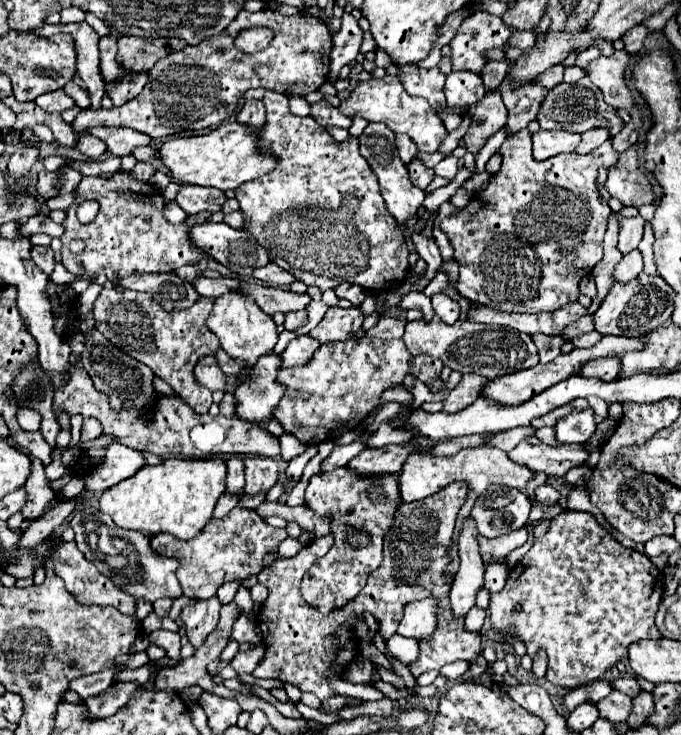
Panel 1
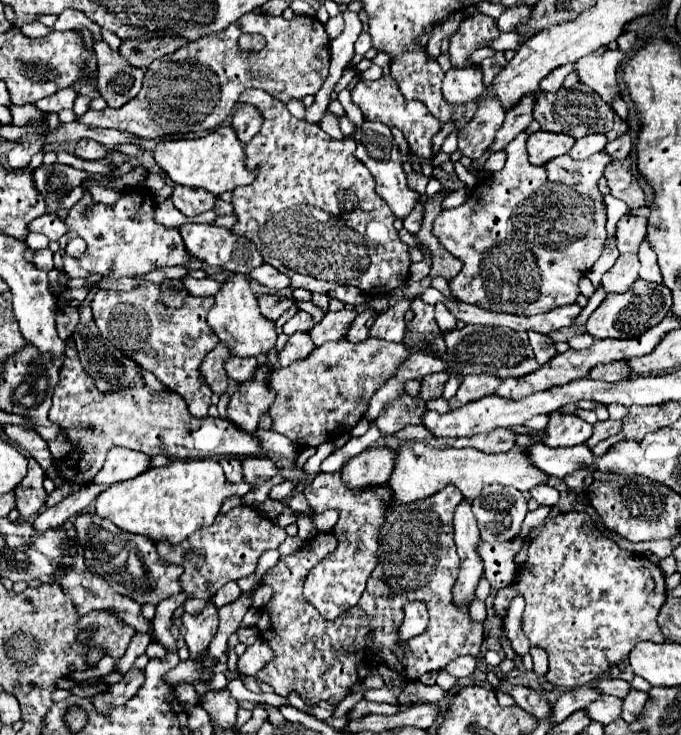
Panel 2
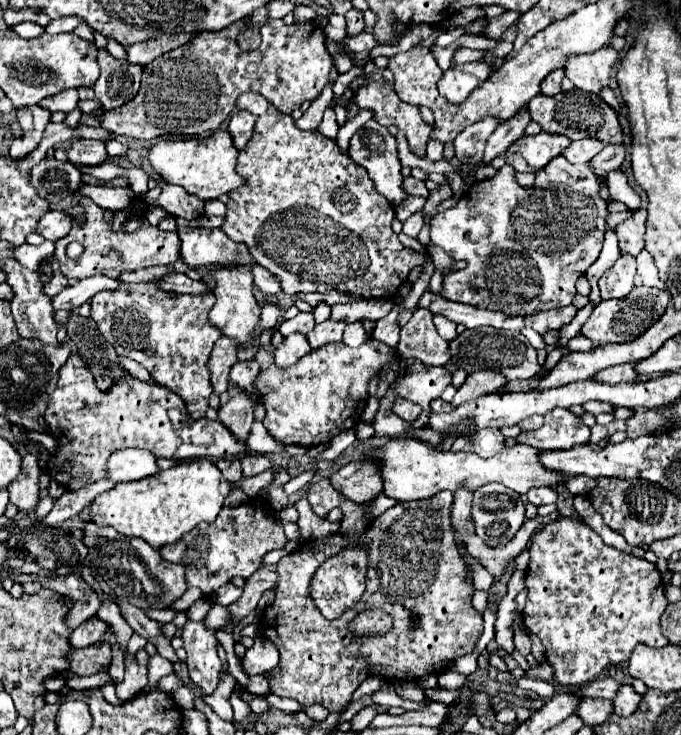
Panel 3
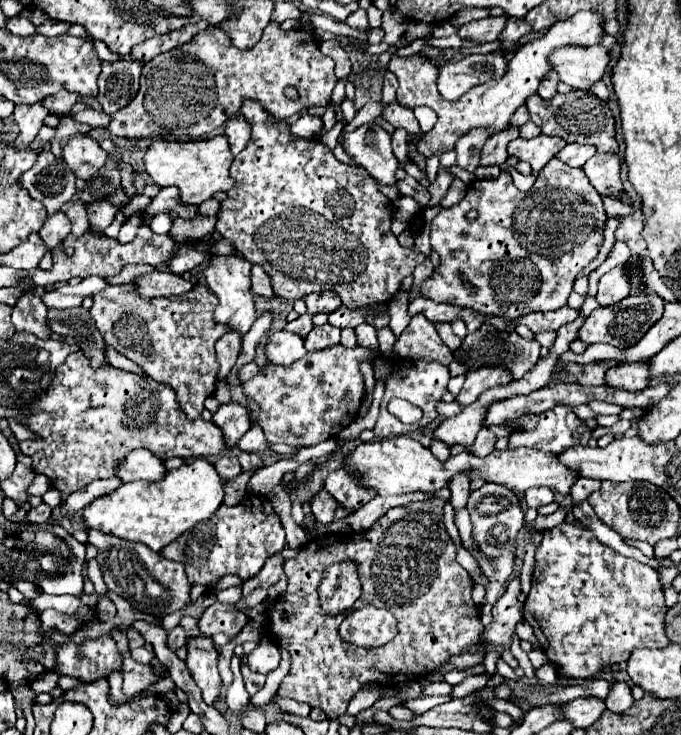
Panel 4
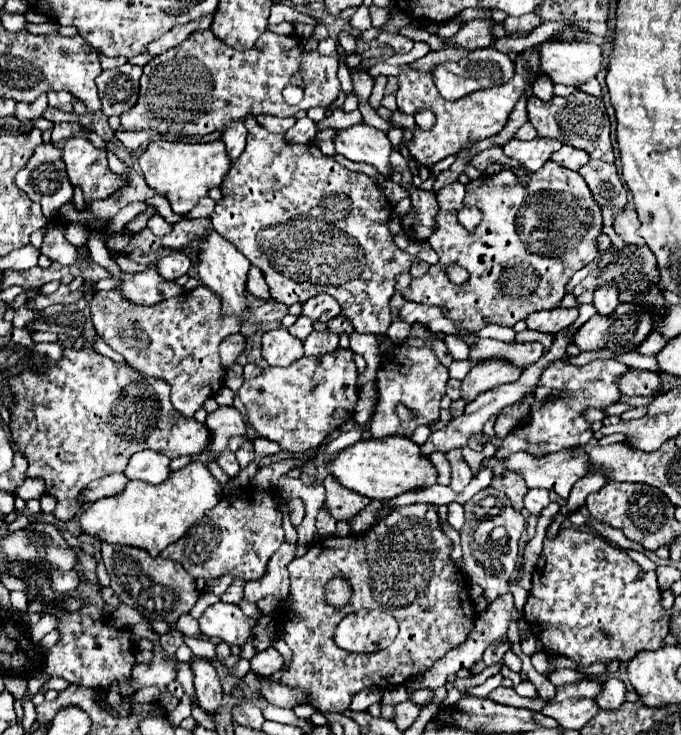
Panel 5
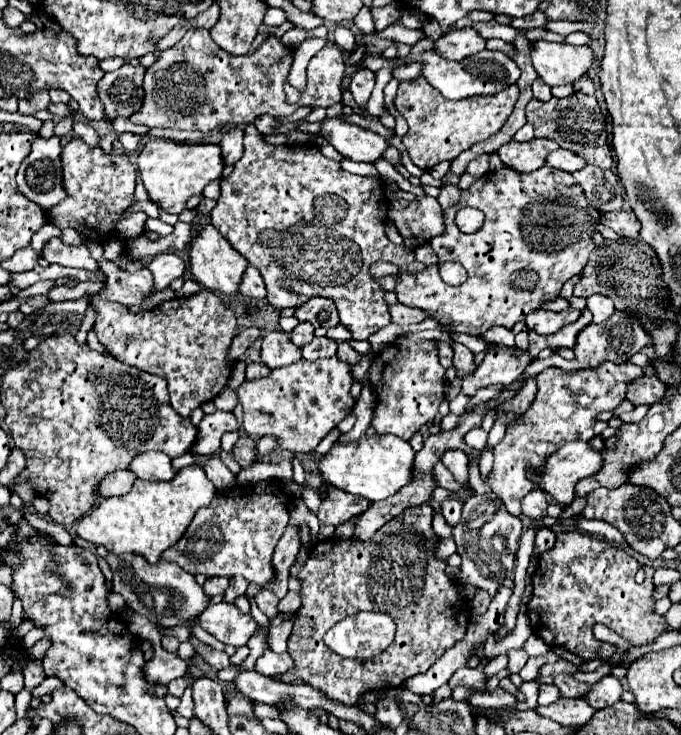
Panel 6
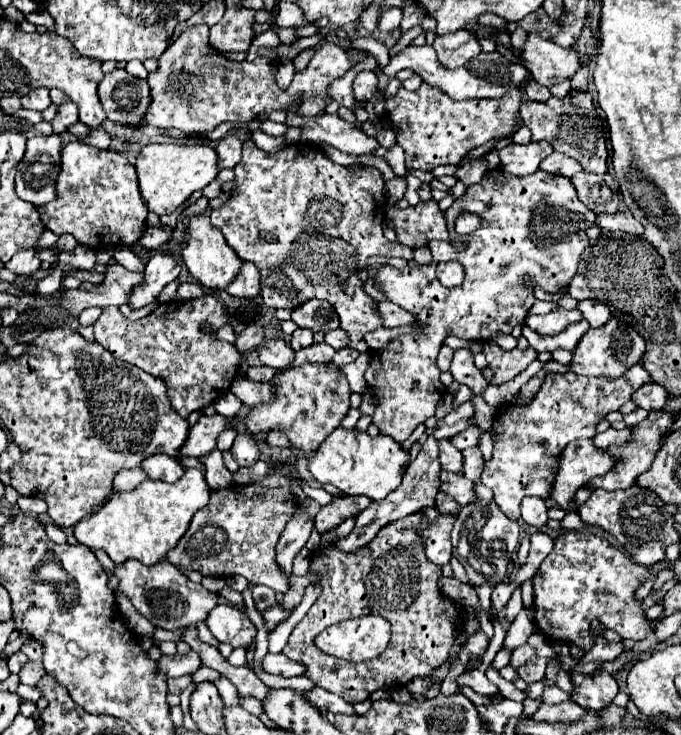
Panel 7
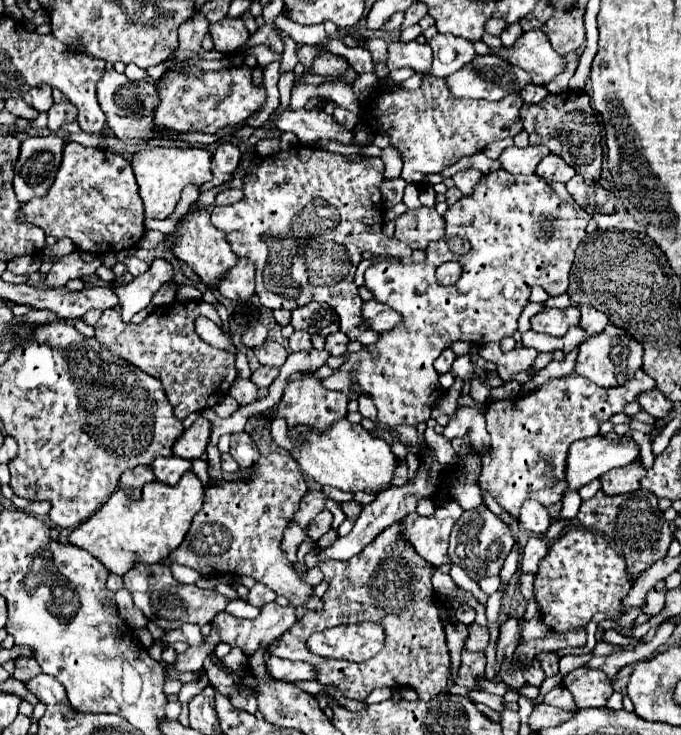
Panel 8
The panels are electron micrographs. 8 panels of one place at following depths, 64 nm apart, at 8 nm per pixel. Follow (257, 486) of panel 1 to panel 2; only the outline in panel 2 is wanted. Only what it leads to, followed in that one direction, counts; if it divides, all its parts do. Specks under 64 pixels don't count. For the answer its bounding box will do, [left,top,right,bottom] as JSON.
[244,456,278,490]

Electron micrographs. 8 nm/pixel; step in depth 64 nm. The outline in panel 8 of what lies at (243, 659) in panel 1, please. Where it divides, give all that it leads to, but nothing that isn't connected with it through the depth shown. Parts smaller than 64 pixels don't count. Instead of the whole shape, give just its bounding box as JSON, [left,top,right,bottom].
[266,656,314,682]

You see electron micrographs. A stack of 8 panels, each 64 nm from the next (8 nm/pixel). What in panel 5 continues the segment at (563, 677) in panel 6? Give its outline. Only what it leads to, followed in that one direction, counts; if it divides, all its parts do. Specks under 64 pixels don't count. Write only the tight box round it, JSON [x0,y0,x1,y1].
[550,680,602,704]

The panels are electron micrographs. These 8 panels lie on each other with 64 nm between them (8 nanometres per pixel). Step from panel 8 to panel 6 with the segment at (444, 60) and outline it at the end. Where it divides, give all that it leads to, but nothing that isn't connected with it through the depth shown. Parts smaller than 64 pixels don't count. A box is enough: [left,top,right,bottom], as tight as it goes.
[434,26,486,62]

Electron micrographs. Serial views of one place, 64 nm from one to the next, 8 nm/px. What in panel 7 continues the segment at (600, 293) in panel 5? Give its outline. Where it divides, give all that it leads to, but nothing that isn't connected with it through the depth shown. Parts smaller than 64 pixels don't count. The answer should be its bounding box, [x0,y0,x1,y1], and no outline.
[578,298,612,328]

